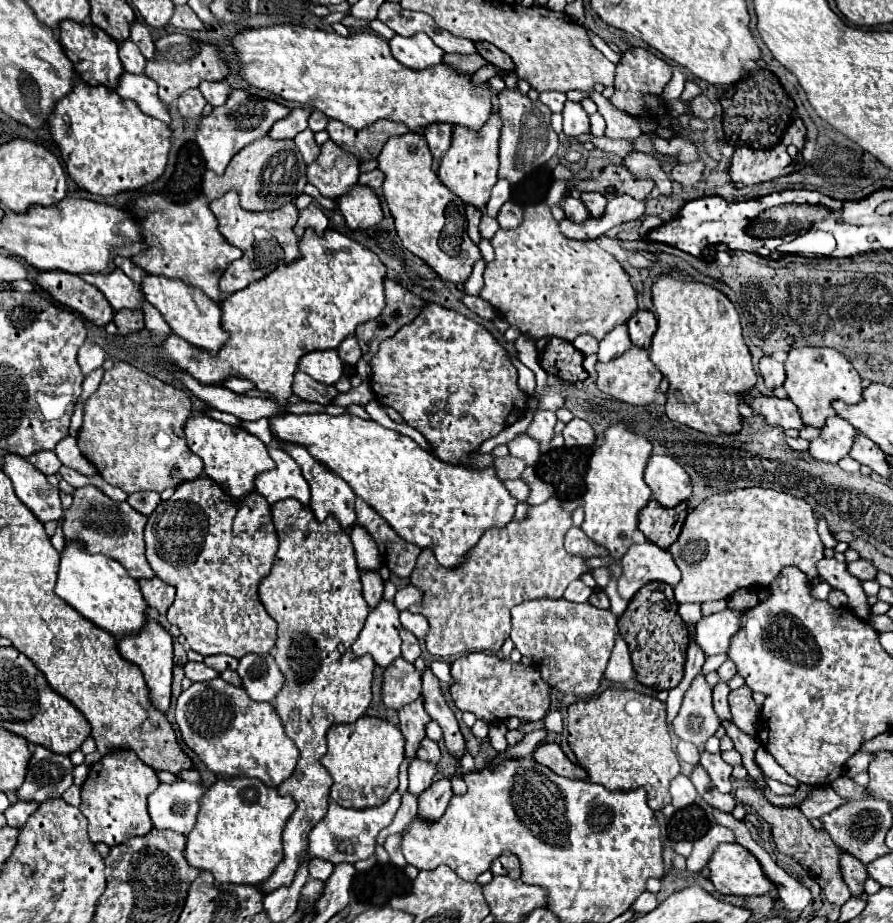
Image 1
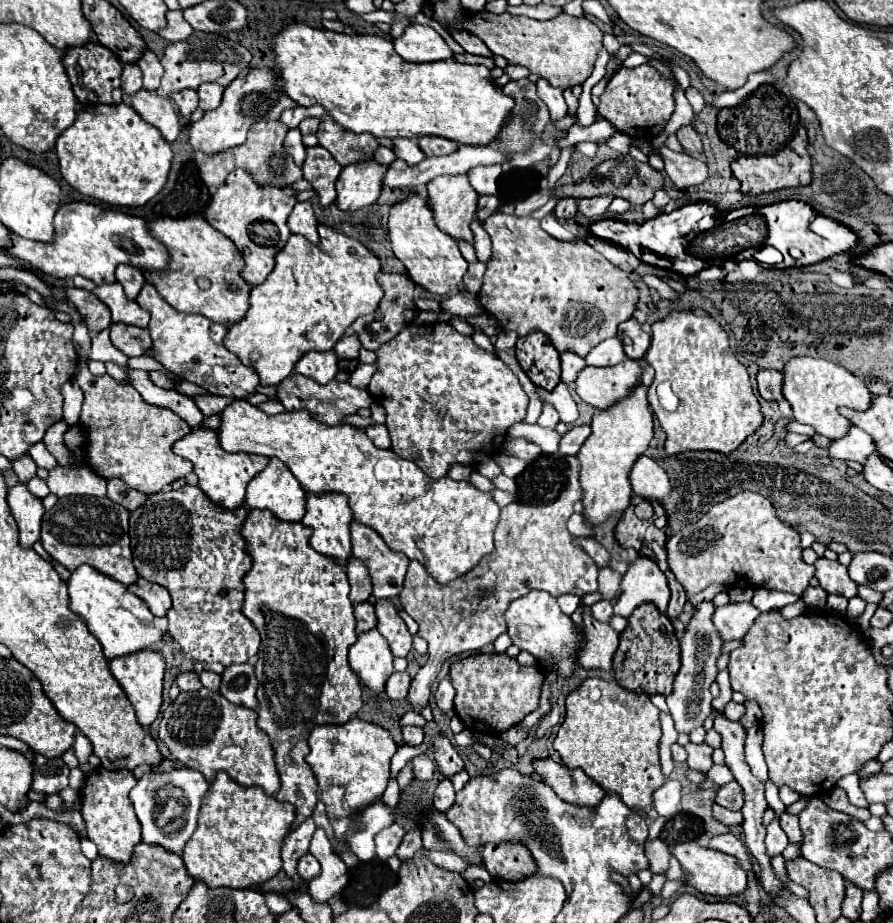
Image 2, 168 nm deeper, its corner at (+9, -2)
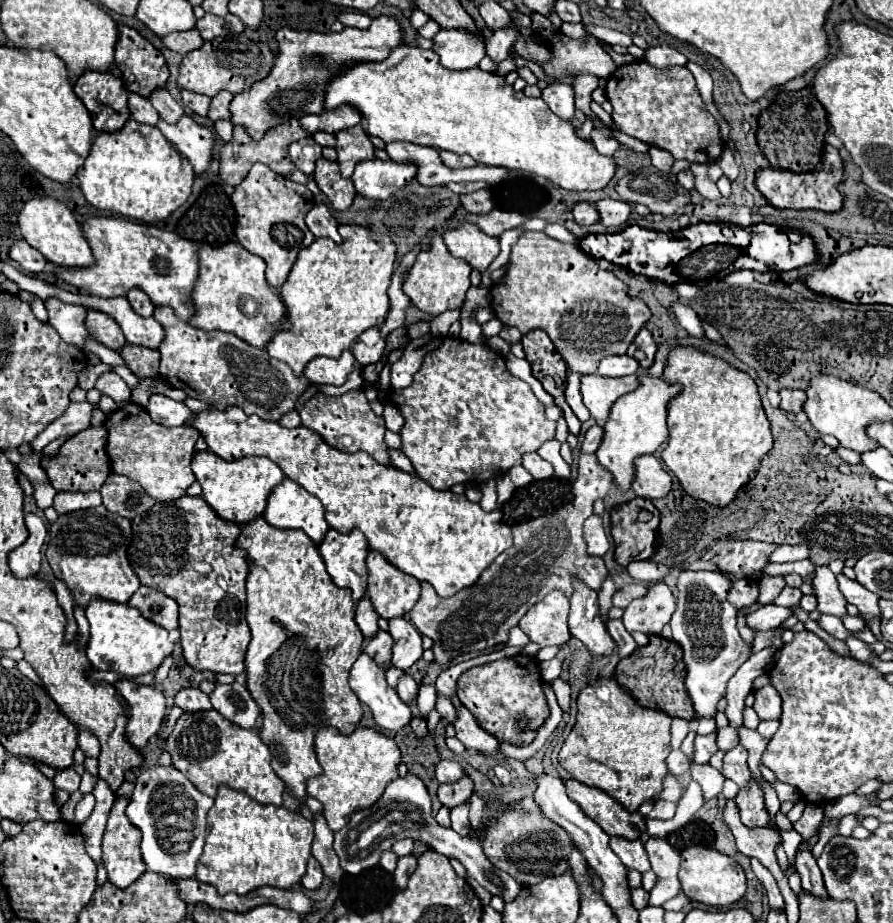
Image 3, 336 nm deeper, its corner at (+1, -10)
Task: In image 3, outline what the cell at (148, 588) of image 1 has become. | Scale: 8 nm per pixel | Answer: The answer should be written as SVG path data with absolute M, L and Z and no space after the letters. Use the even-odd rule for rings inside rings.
M139 587L135 595L127 601L127 605L139 609L139 613L145 619L161 625L167 631L179 627L177 625L177 603L157 589Z

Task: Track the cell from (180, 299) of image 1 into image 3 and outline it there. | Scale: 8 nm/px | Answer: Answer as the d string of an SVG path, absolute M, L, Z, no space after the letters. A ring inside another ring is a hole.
M171 307L155 309L153 317L165 329L165 343L159 347L161 369L159 375L171 387L181 389L185 395L195 397L215 409L237 405L245 415L257 415L263 421L277 421L295 409L301 393L307 391L309 379L295 375L285 363L269 357L265 349L257 349L221 331L201 331L173 315ZM195 391L195 393L189 393Z

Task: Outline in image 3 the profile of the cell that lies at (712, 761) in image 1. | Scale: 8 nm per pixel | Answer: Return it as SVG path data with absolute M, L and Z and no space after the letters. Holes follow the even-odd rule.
M717 731L695 737L695 759L693 759L695 763L709 763L711 755L717 751L715 739L717 739Z

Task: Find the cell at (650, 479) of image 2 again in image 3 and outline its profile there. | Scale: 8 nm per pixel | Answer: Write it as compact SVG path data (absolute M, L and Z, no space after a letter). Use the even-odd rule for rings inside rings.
M653 455L635 459L633 491L637 497L645 499L661 499L671 491L671 477Z

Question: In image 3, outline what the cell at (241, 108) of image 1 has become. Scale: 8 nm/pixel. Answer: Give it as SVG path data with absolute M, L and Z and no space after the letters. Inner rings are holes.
M381 15L375 17L367 29L345 27L341 33L313 33L313 31L277 31L279 55L275 67L263 81L257 81L249 91L237 95L231 101L231 121L233 125L243 125L247 133L255 139L261 139L265 131L275 125L281 125L293 117L303 117L309 113L321 113L325 107L325 89L329 81L335 79L345 67L355 63L373 63L385 61L391 49L403 45L403 31L395 17ZM319 57L313 65L303 65L303 59Z

